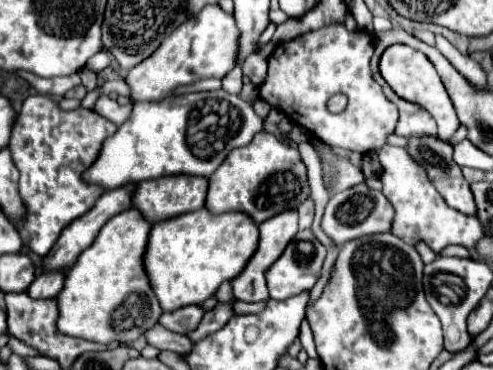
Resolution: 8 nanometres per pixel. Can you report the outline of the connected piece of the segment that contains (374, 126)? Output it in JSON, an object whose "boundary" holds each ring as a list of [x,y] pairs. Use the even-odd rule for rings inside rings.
{"boundary":[[[332,22],[320,30],[312,30],[302,34],[294,40],[282,42],[274,48],[272,56],[268,58],[268,74],[266,80],[258,86],[258,94],[262,100],[270,102],[272,106],[280,108],[292,122],[306,128],[316,138],[324,140],[330,146],[340,146],[344,150],[366,154],[370,150],[378,152],[390,134],[394,134],[398,122],[398,108],[384,96],[382,88],[372,78],[370,58],[374,54],[374,38],[368,32],[350,32],[342,22]],[[332,94],[346,94],[348,106],[340,114],[332,114],[326,110],[326,102]]]}

